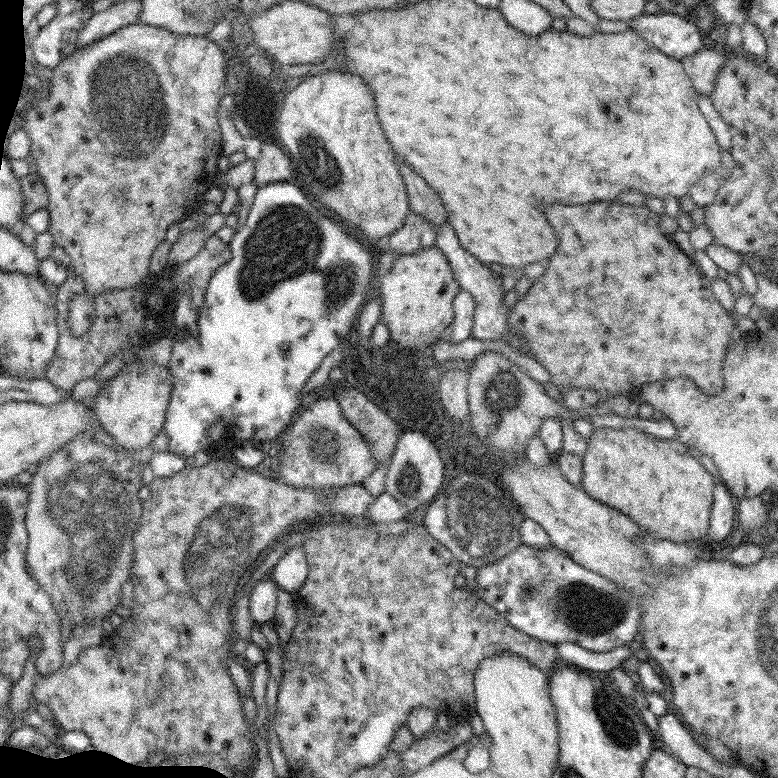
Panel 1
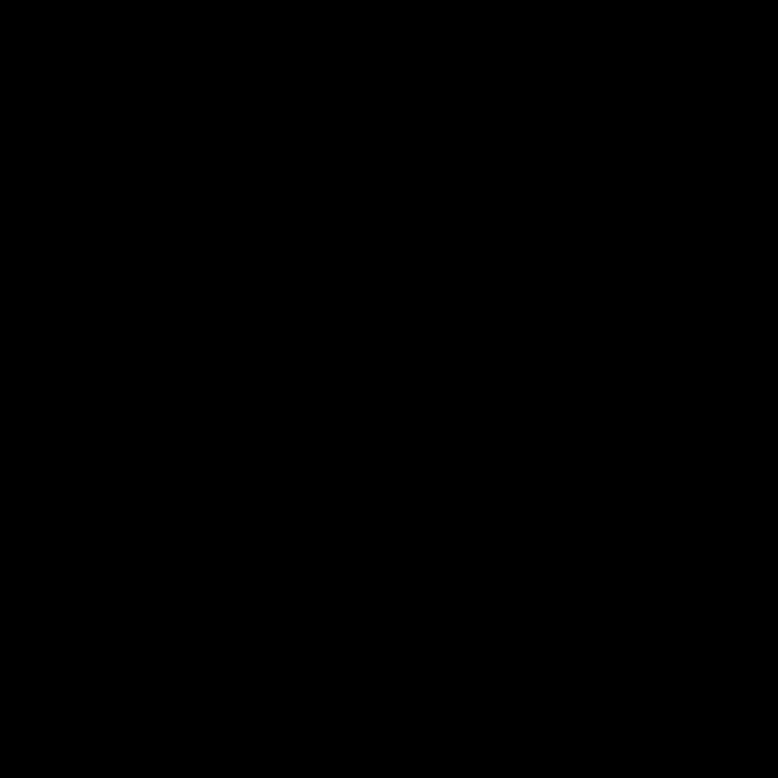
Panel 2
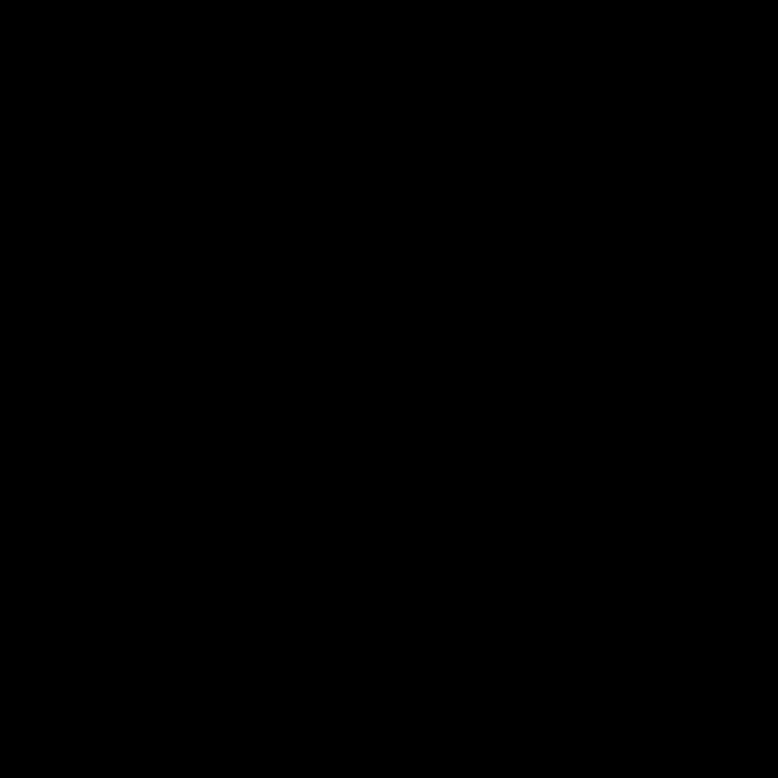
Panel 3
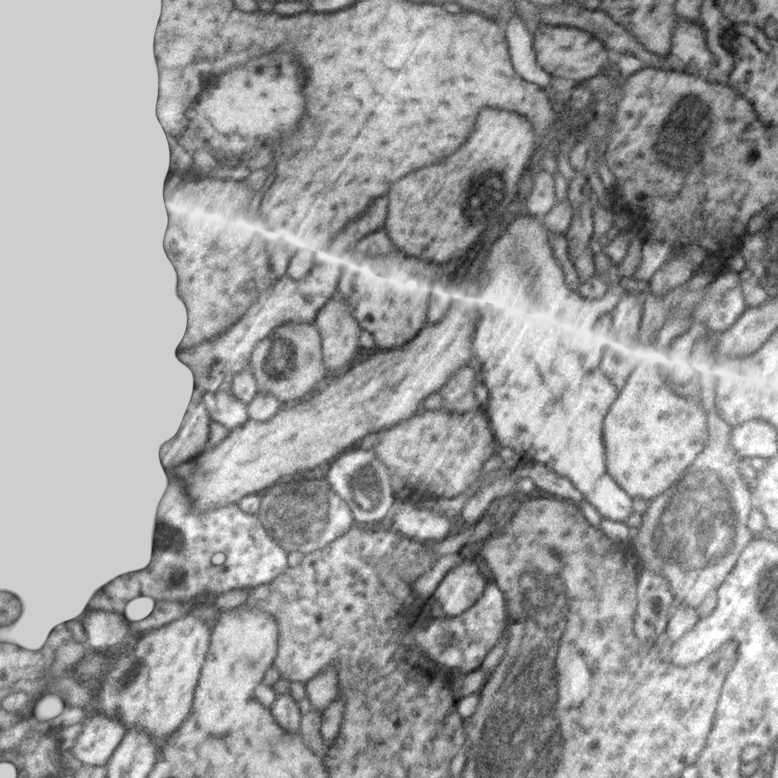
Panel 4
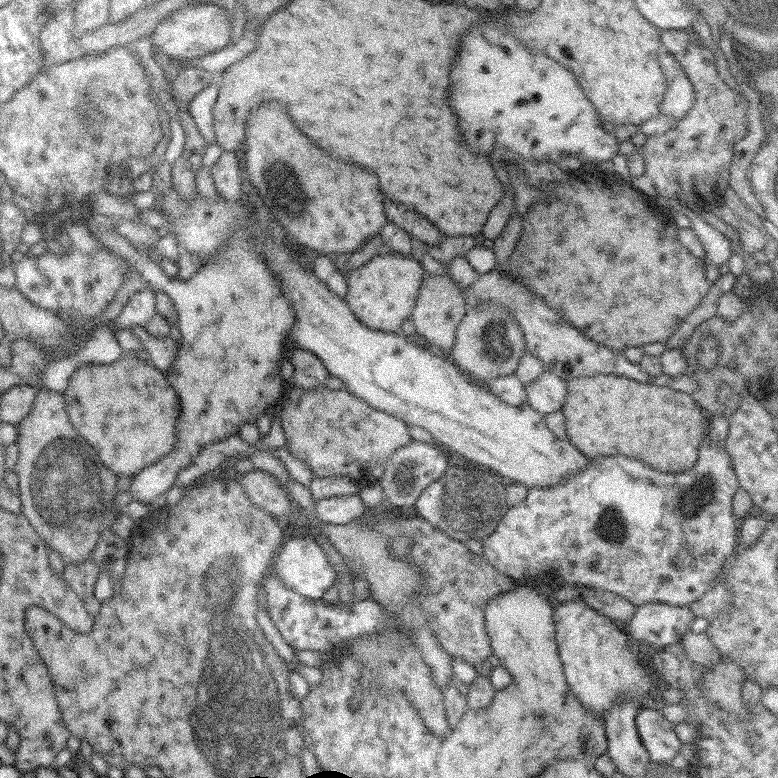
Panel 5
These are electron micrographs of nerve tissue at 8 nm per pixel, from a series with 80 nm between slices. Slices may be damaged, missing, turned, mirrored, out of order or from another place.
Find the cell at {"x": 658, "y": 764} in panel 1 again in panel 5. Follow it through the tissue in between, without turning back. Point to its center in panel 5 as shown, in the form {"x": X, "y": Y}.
{"x": 661, "y": 744}

